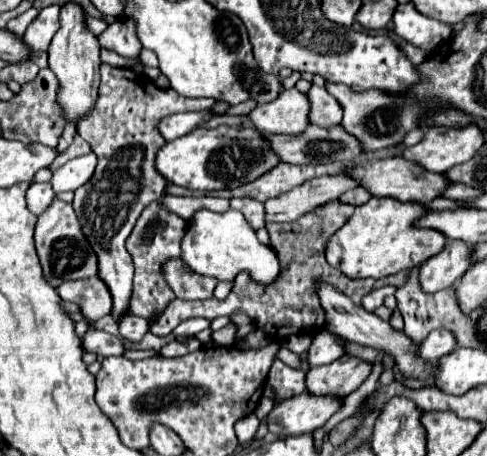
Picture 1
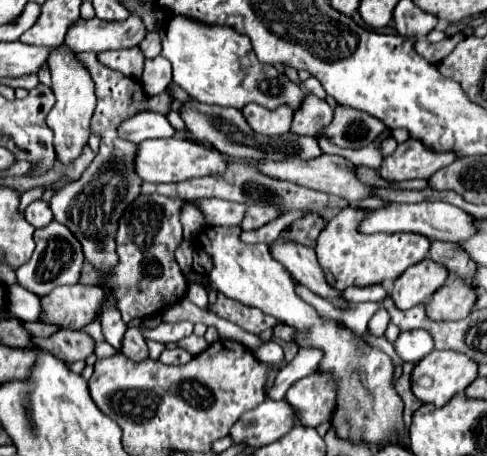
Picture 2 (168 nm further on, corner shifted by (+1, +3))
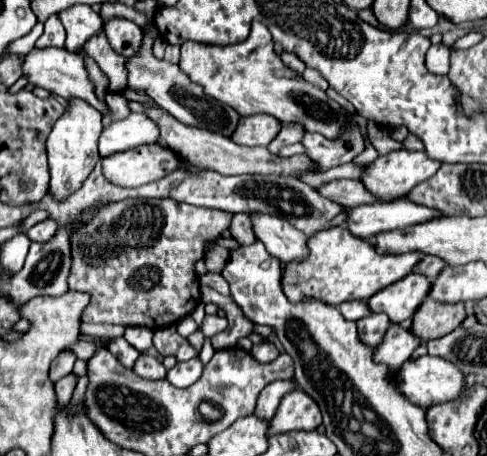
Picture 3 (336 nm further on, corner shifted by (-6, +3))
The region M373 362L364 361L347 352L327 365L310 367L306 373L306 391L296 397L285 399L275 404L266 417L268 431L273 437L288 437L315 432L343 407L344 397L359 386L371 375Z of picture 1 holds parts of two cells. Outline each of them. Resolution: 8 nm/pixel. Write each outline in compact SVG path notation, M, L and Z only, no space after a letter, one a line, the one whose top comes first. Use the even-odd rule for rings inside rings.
M347 352L327 365L310 367L306 373L306 391L313 395L344 398L371 375L373 362Z
M304 391L274 405L265 420L268 431L273 437L280 438L315 432L343 407L343 400Z

